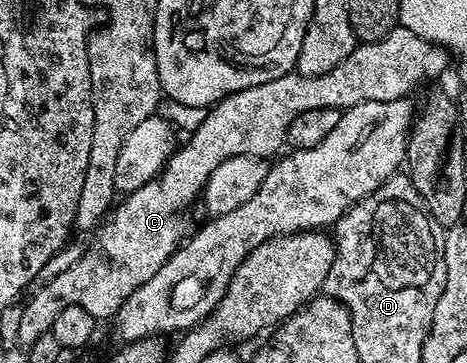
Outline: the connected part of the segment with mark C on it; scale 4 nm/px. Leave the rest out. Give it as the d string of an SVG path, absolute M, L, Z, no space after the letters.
M397 25L386 37L373 43L357 45L354 53L350 53L350 57L346 57L346 61L342 61L342 65L334 65L334 69L330 69L330 73L322 73L314 77L295 73L283 75L274 81L266 81L257 87L242 89L238 93L221 99L205 114L209 115L197 125L196 132L188 139L188 144L185 147L184 144L177 146L176 152L169 157L168 163L156 178L151 179L146 185L142 185L142 189L127 192L111 208L110 214L103 220L99 230L95 232L95 235L97 234L96 240L85 246L81 259L70 266L68 272L54 277L53 280L41 282L27 296L27 298L29 297L28 304L24 303L21 306L21 329L24 330L24 343L29 343L32 346L38 337L51 331L52 320L58 317L62 305L76 304L96 321L106 318L107 315L108 318L115 316L116 310L124 304L126 297L130 297L130 293L134 293L134 289L138 289L138 285L150 281L150 277L154 277L154 273L158 273L158 269L162 269L162 265L166 265L168 258L180 246L185 238L184 219L180 214L183 213L184 207L190 206L194 201L197 202L198 197L204 192L207 179L214 169L227 158L253 153L259 153L264 157L275 156L281 150L279 147L285 146L290 121L294 121L294 117L298 117L310 109L334 109L335 107L347 109L356 103L394 101L411 96L411 91L419 83L424 83L427 79L438 78L447 69L448 59L450 63L450 55L445 48L418 37L418 33L410 33L410 29Z

